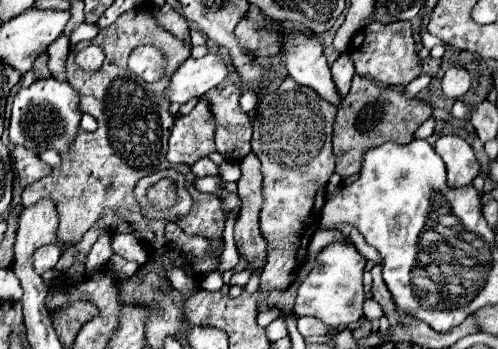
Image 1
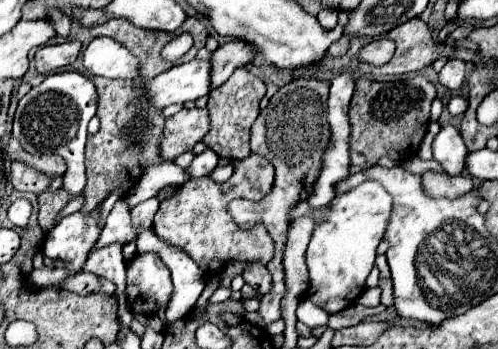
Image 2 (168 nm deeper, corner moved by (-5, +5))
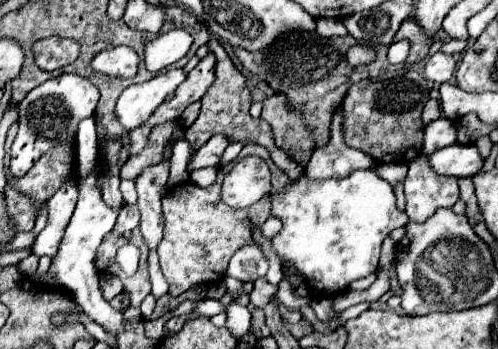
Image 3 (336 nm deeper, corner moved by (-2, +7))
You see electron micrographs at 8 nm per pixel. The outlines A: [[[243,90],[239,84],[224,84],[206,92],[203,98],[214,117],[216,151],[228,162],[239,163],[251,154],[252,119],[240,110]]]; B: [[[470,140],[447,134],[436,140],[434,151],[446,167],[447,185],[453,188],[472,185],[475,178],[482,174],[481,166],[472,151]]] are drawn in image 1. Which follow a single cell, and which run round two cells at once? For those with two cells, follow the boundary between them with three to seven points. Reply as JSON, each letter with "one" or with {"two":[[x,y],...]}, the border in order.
{"A":"one","B":"one"}

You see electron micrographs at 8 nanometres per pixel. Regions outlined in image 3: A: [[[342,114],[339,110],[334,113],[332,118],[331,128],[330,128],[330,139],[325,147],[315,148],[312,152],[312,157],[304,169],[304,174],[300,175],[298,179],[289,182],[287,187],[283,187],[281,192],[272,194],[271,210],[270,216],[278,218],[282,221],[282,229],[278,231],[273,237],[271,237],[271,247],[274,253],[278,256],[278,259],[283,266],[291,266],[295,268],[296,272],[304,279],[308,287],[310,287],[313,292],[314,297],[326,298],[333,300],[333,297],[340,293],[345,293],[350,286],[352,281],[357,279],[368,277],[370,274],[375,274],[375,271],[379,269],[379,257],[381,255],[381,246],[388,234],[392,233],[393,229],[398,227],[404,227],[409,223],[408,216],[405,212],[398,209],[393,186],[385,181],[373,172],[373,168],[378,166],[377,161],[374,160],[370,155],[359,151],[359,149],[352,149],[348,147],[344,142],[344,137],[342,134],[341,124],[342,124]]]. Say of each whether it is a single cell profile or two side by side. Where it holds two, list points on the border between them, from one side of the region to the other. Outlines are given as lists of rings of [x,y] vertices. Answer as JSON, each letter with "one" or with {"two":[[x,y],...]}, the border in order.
{"A":{"two":[[372,169],[359,168],[352,170],[342,178],[310,178],[304,174]]}}

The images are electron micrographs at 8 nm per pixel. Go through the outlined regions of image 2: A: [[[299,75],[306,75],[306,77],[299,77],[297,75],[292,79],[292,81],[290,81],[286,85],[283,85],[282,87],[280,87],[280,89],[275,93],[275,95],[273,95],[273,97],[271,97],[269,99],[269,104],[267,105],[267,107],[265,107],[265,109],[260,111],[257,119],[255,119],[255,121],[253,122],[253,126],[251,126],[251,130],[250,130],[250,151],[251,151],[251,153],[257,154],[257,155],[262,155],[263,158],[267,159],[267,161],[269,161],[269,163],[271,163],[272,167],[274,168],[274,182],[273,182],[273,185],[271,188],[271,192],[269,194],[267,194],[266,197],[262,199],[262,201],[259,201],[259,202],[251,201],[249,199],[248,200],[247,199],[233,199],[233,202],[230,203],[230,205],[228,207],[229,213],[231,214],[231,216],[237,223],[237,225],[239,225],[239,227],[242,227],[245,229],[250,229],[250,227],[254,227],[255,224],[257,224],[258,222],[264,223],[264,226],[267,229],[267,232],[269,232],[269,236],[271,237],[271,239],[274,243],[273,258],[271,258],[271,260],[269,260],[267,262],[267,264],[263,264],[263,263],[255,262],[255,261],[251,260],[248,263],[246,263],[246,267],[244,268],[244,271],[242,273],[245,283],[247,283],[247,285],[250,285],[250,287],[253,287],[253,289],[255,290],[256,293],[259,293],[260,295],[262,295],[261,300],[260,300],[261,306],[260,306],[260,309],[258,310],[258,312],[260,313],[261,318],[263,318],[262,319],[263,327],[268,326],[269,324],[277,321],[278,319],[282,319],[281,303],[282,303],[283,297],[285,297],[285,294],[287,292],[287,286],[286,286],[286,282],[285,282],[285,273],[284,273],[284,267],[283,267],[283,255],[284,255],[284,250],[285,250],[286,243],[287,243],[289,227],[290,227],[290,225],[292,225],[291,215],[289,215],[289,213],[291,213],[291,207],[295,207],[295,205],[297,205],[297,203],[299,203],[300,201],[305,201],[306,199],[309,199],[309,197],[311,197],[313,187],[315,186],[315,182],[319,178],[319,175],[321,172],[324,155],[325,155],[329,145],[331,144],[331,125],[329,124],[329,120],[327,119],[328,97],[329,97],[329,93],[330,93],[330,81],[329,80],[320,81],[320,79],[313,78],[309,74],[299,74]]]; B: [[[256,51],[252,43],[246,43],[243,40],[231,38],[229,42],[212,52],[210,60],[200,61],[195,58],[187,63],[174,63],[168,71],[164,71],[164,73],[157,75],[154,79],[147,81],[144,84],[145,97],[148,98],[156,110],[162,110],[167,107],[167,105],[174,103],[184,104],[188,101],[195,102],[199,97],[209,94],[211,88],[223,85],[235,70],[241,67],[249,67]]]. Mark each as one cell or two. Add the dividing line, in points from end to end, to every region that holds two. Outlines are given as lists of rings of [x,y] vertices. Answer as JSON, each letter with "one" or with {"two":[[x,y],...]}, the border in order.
{"A":{"two":[[266,264],[265,267],[271,278],[271,286],[262,296]]},"B":{"two":[[210,59],[210,85],[212,87]]}}

